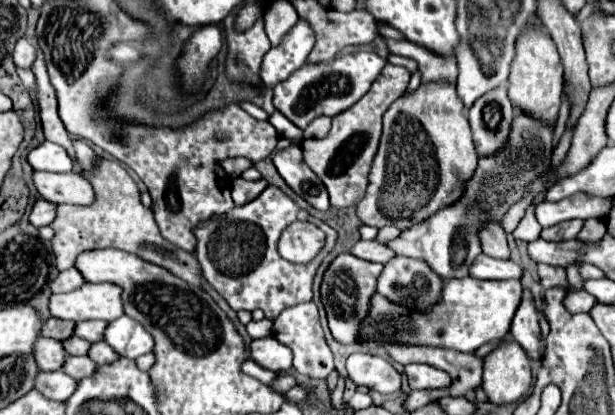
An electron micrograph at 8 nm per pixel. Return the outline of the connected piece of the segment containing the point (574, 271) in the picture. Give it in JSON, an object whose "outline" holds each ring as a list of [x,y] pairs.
{"outline":[[[570,264],[570,266],[566,266],[566,274],[568,274],[568,280],[570,280],[570,284],[572,284],[572,292],[578,292],[578,290],[582,290],[582,276],[580,276],[580,264]]]}

